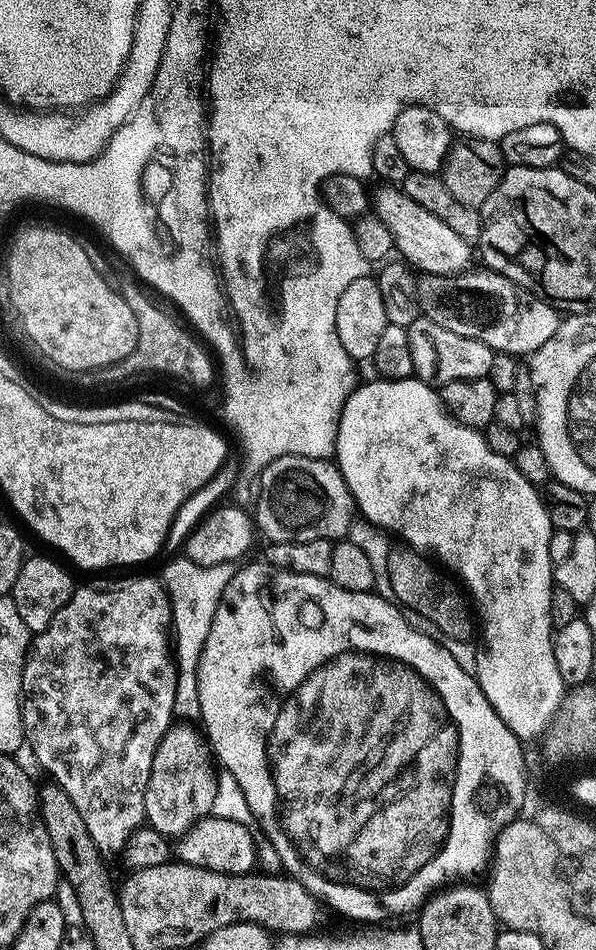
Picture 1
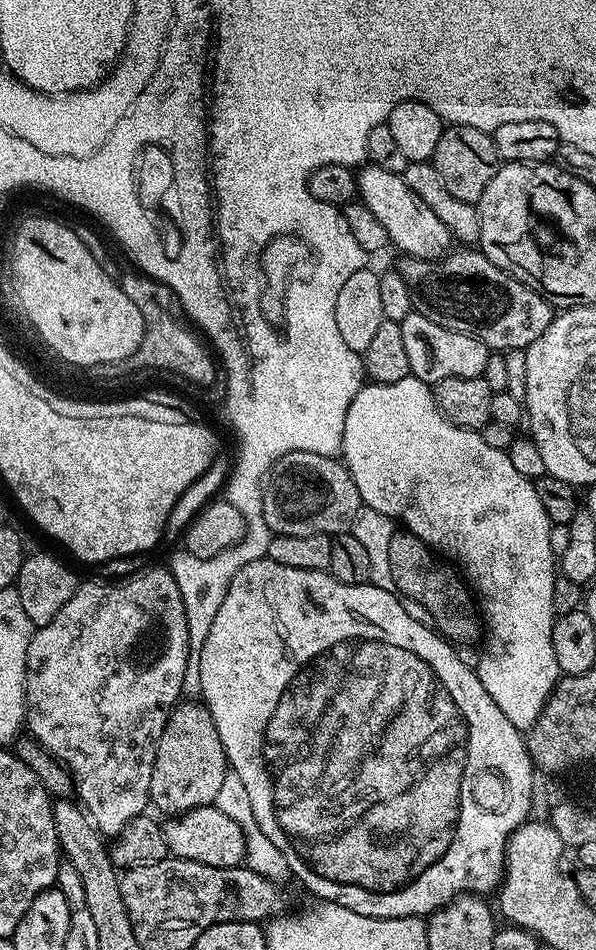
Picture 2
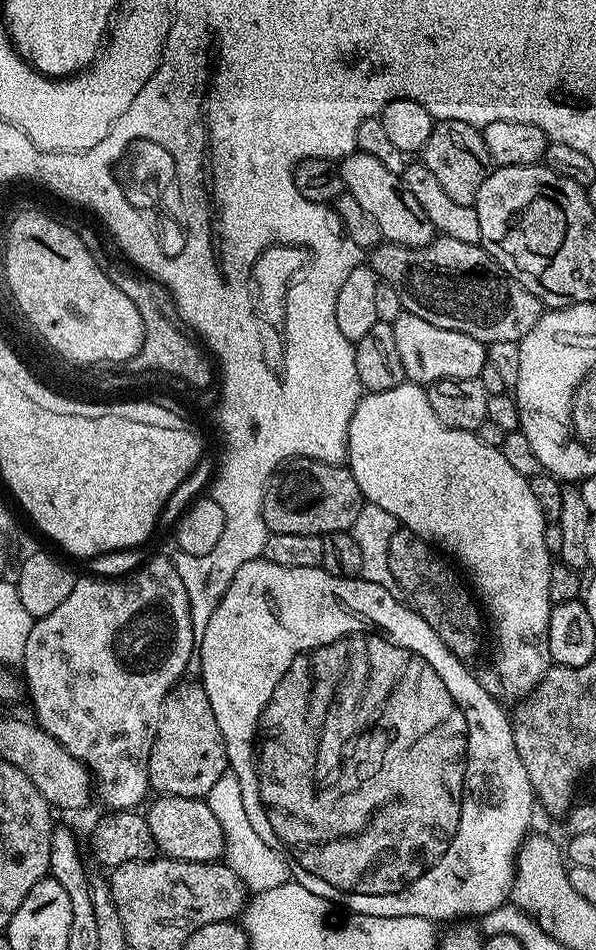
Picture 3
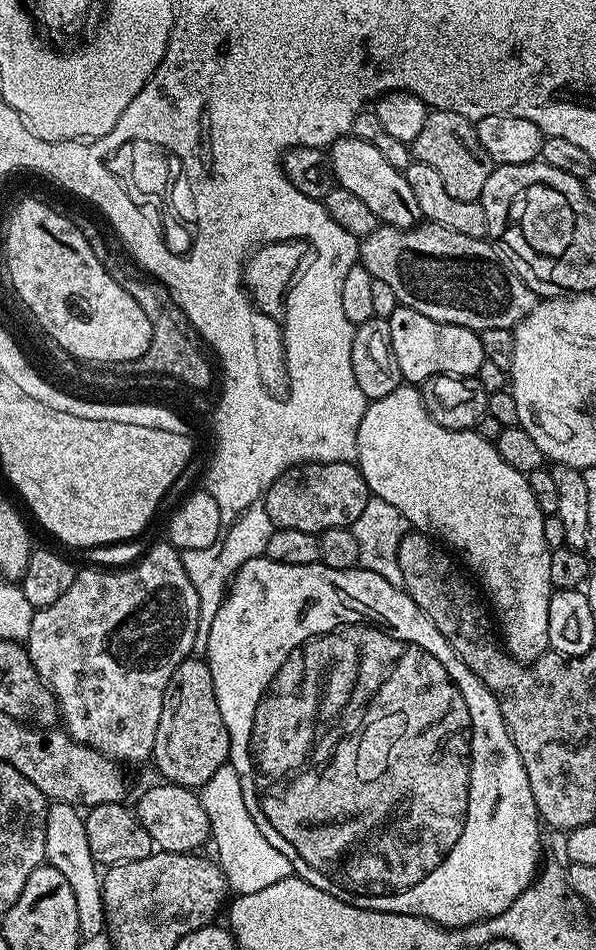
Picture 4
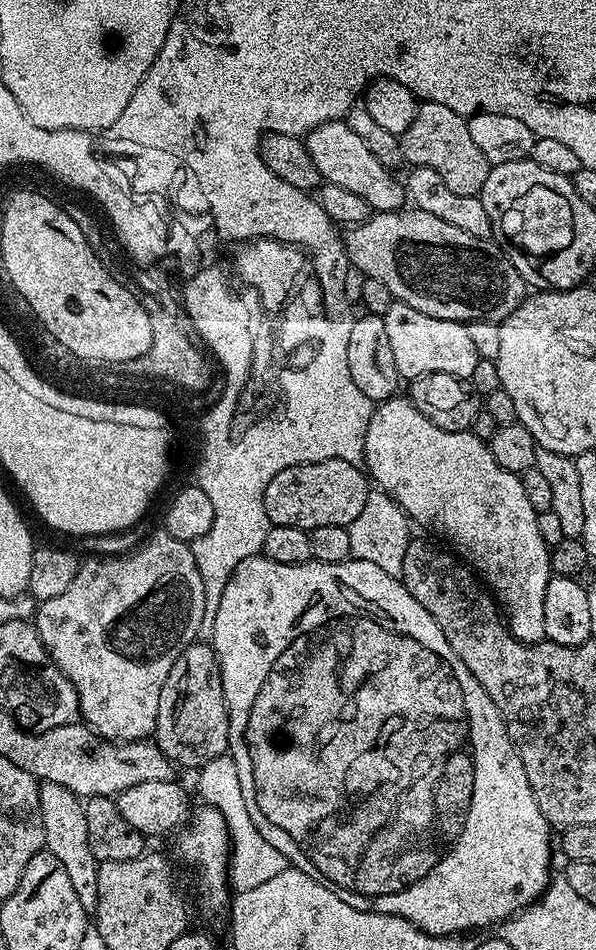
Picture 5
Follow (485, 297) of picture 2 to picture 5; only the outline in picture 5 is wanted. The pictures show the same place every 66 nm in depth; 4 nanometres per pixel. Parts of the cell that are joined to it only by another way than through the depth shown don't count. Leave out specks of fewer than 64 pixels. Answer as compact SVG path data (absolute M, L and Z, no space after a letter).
M405 206L399 212L373 212L368 219L360 224L353 224L343 233L344 249L348 255L348 262L351 267L356 268L366 278L378 278L378 282L383 282L386 290L390 290L393 301L414 306L422 314L430 314L430 318L439 320L469 321L495 321L505 320L506 317L520 305L526 295L526 285L524 279L518 274L518 270L512 267L507 255L499 243L491 239L479 240L474 238L474 234L466 234L466 230L458 230L458 226L450 226L450 222L442 222L442 218L434 218L434 214L426 214L426 210L418 210L411 206Z

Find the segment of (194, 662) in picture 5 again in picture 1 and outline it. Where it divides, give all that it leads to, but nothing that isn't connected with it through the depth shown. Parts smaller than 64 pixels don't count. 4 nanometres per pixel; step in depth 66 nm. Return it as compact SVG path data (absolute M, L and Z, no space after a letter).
M177 723L168 729L167 734L162 738L162 742L158 742L158 750L154 754L150 782L146 786L144 819L147 827L160 832L167 838L187 836L196 827L197 822L203 820L205 816L213 811L212 803L216 798L218 776L216 772L212 773L214 760L210 755L210 748L205 737L197 729L196 732L187 723Z

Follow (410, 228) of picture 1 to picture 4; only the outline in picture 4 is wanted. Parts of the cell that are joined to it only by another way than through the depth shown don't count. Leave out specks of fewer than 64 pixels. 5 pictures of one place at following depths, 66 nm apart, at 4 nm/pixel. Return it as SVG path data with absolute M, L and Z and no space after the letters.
M351 134L342 136L327 149L326 159L332 170L333 181L339 187L350 190L350 194L356 195L364 205L370 206L381 225L415 228L421 223L418 202L410 190L410 182L406 182L403 171L390 166L390 162L386 162L386 158L382 158L382 154L375 146L370 146L370 142L362 142Z

